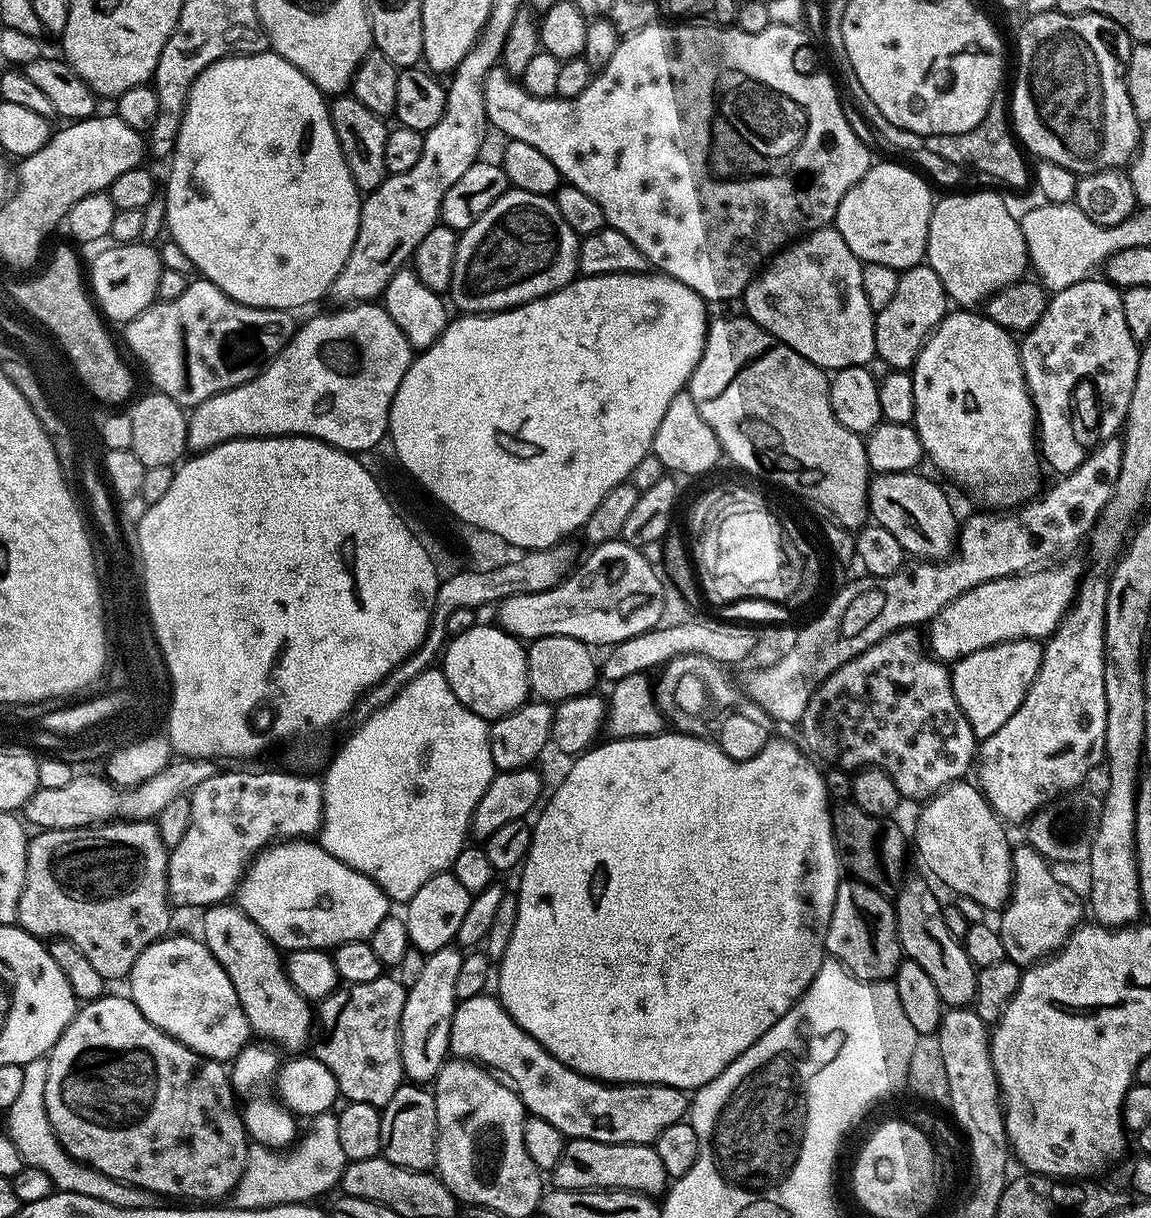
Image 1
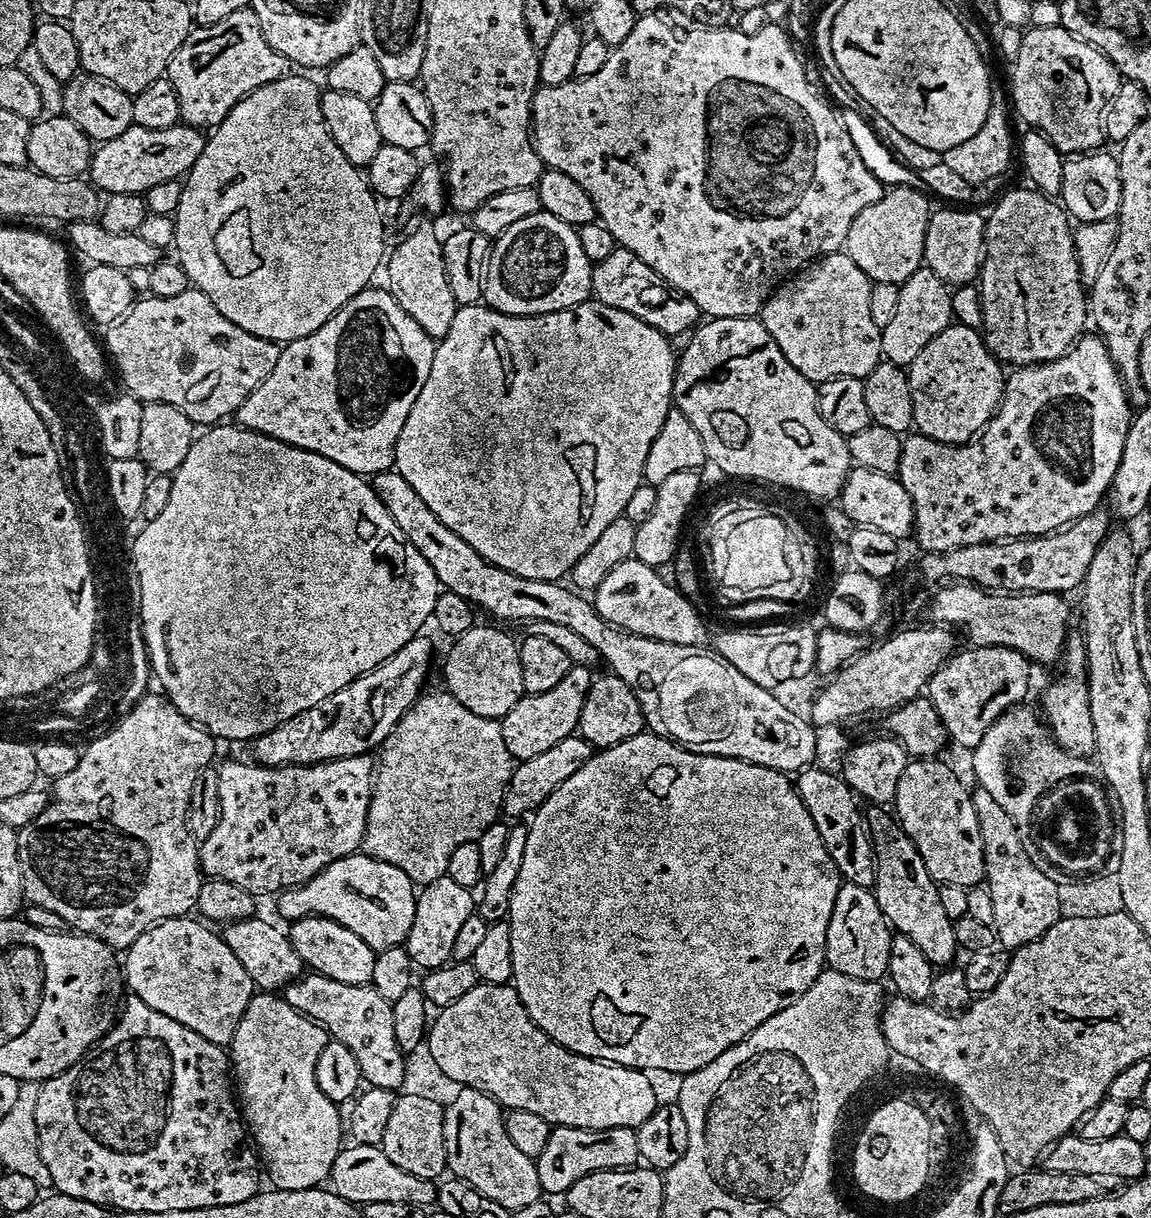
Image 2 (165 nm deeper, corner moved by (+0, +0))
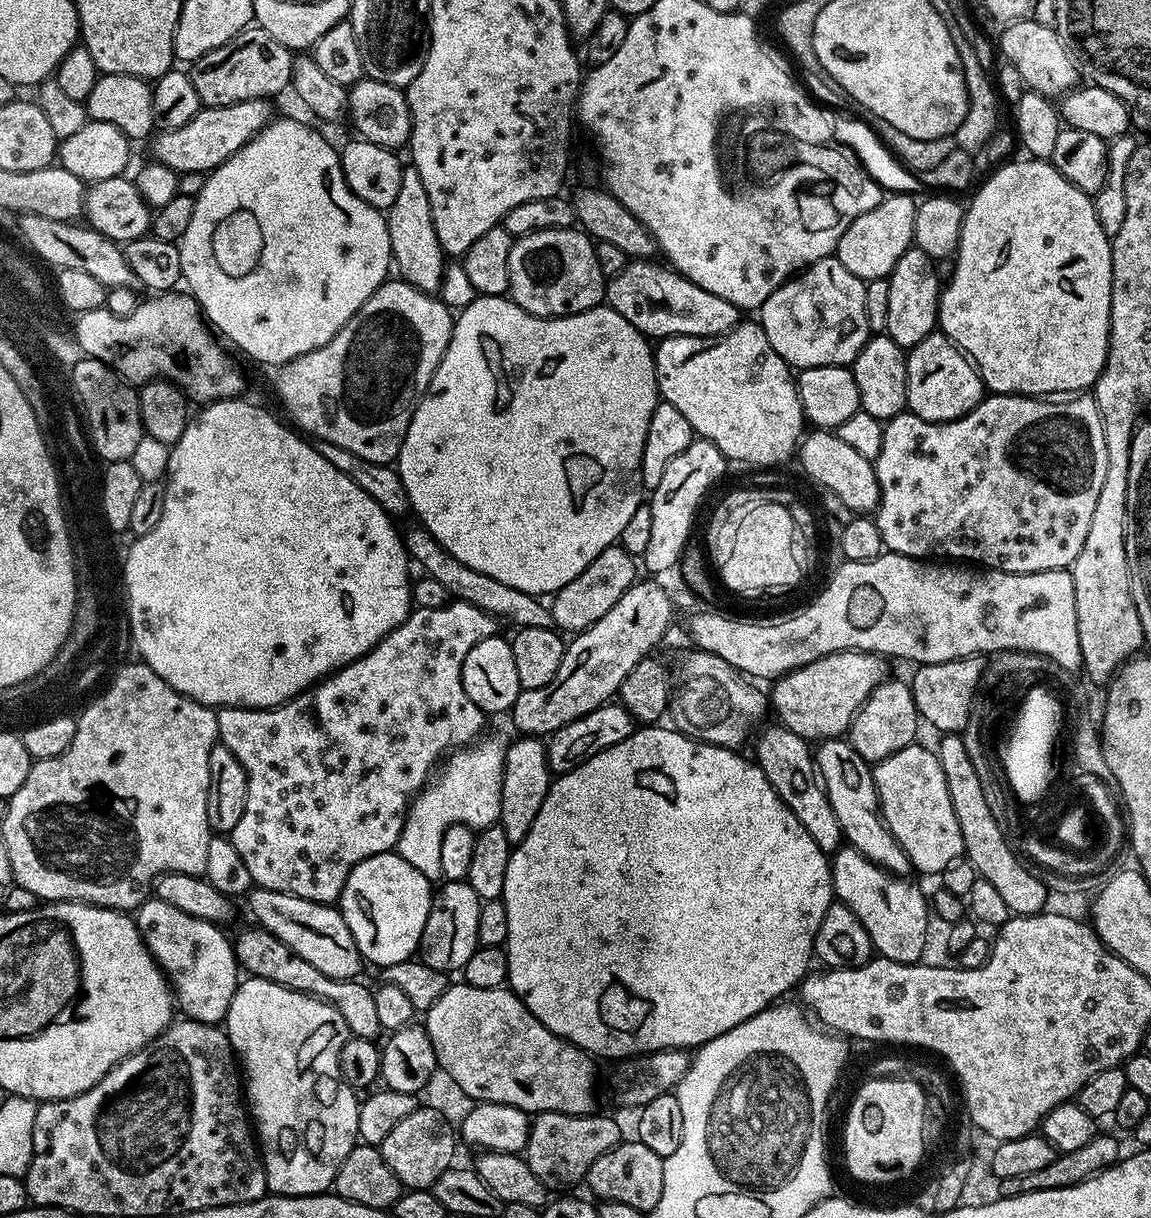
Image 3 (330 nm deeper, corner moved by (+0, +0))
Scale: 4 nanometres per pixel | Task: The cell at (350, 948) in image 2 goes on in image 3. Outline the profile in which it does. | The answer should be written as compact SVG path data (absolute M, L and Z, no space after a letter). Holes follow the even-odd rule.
M257 887L248 893L246 903L262 928L290 946L322 974L335 980L352 980L360 974L364 967L363 956L337 907Z

